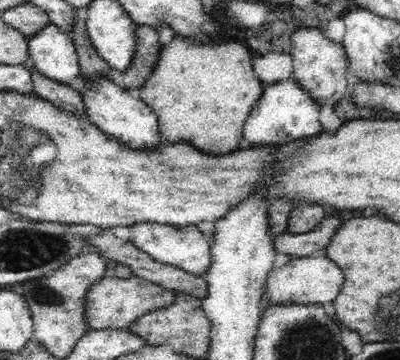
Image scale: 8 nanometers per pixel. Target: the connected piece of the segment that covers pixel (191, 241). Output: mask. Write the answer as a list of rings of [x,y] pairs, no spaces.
[[[137,224],[137,226],[129,226],[129,231],[133,231],[129,242],[139,250],[147,252],[153,261],[184,269],[197,276],[205,275],[211,266],[211,243],[207,242],[197,226],[177,228],[177,226],[165,226],[165,224]]]

